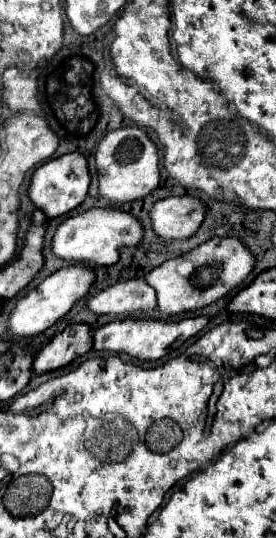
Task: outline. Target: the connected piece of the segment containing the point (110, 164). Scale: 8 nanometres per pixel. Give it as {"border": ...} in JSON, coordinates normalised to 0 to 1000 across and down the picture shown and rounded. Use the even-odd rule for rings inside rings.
{"border":[[[464,234],[406,242],[362,260],[348,279],[348,316],[355,316],[355,357],[406,379],[457,379],[543,361],[580,338],[572,316],[572,279],[558,264],[529,253],[514,238]]]}

